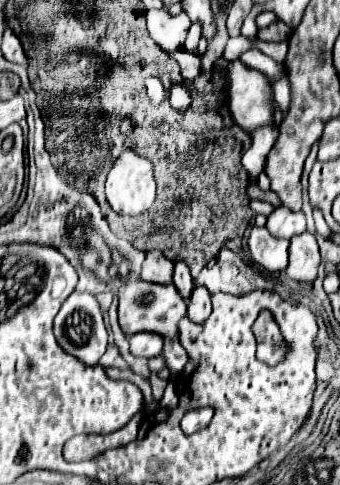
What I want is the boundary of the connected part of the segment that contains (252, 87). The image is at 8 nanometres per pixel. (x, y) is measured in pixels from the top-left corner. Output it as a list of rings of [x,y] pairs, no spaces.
[[[240,60],[228,66],[228,108],[238,126],[246,132],[256,130],[264,122],[272,122],[270,86],[262,74],[248,70]]]

